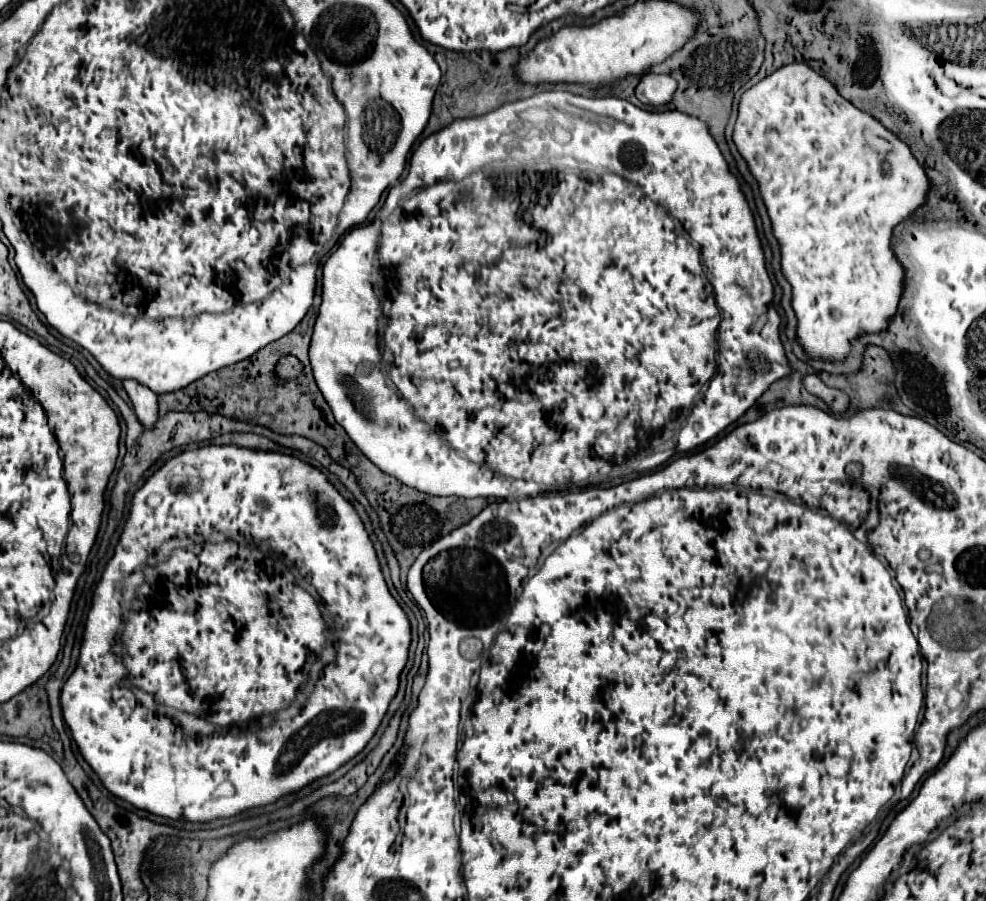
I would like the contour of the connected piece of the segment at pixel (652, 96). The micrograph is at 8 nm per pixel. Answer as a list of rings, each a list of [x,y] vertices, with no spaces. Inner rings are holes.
[[[648,73],[640,79],[640,83],[636,87],[636,97],[644,105],[660,107],[660,105],[666,105],[672,101],[674,91],[676,91],[676,81],[670,75]]]

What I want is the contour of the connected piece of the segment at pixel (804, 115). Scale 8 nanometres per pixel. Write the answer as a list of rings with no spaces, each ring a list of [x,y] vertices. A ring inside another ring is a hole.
[[[802,63],[780,67],[744,91],[732,139],[748,163],[752,177],[758,181],[772,221],[772,233],[780,243],[780,267],[792,285],[798,343],[810,359],[844,361],[854,339],[866,333],[886,331],[898,313],[906,279],[894,257],[892,231],[926,203],[930,179],[924,167],[896,133],[854,107],[826,77]],[[871,135],[886,139],[894,149],[884,153],[870,145],[867,137]]]

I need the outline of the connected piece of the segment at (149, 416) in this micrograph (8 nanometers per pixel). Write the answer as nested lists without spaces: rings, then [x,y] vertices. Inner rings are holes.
[[[124,381],[124,389],[132,401],[138,421],[146,429],[152,429],[154,423],[158,421],[158,397],[152,391],[148,391],[146,387],[136,385],[134,381]]]

